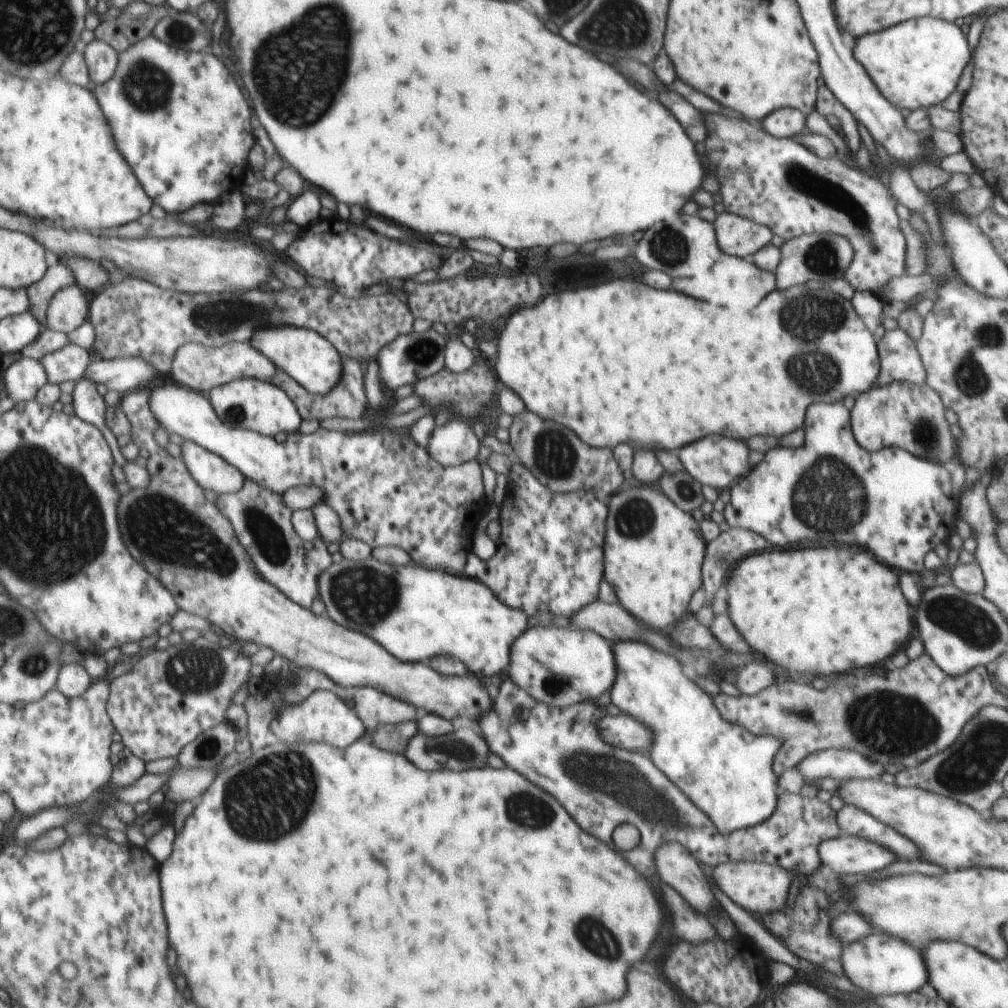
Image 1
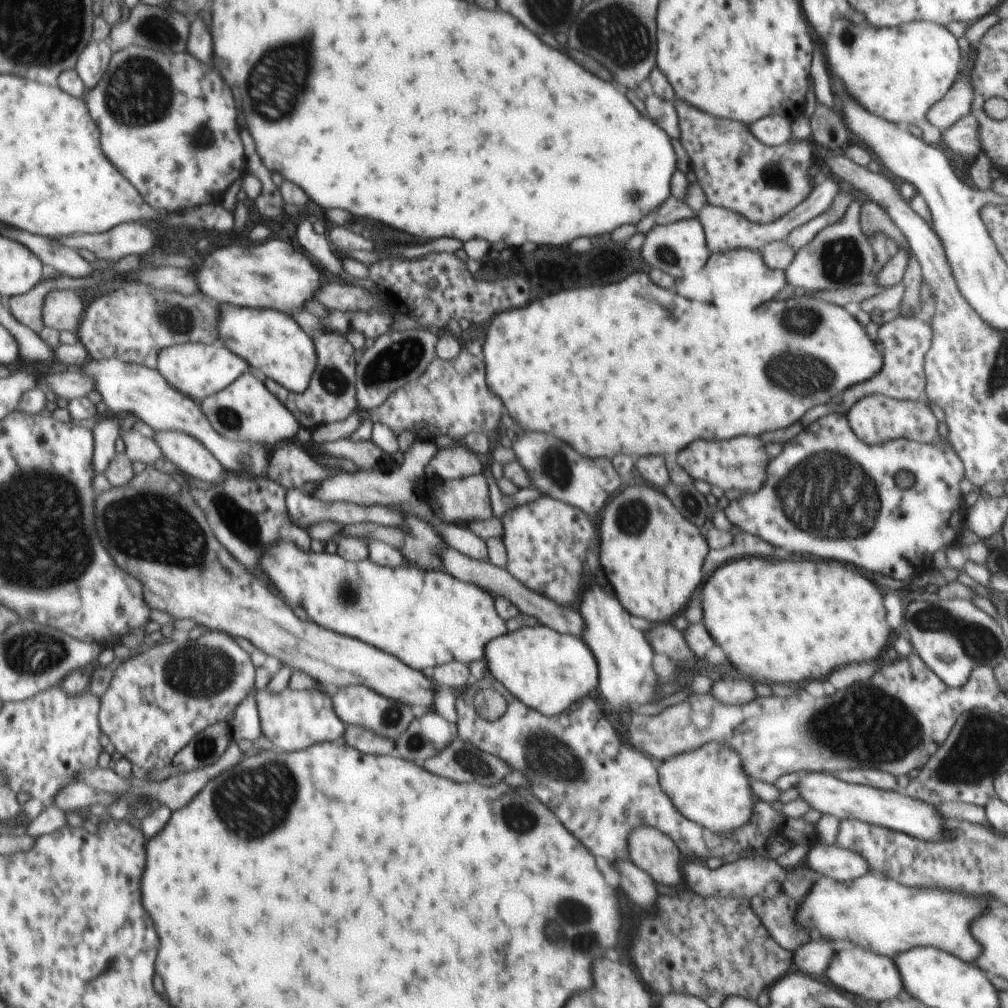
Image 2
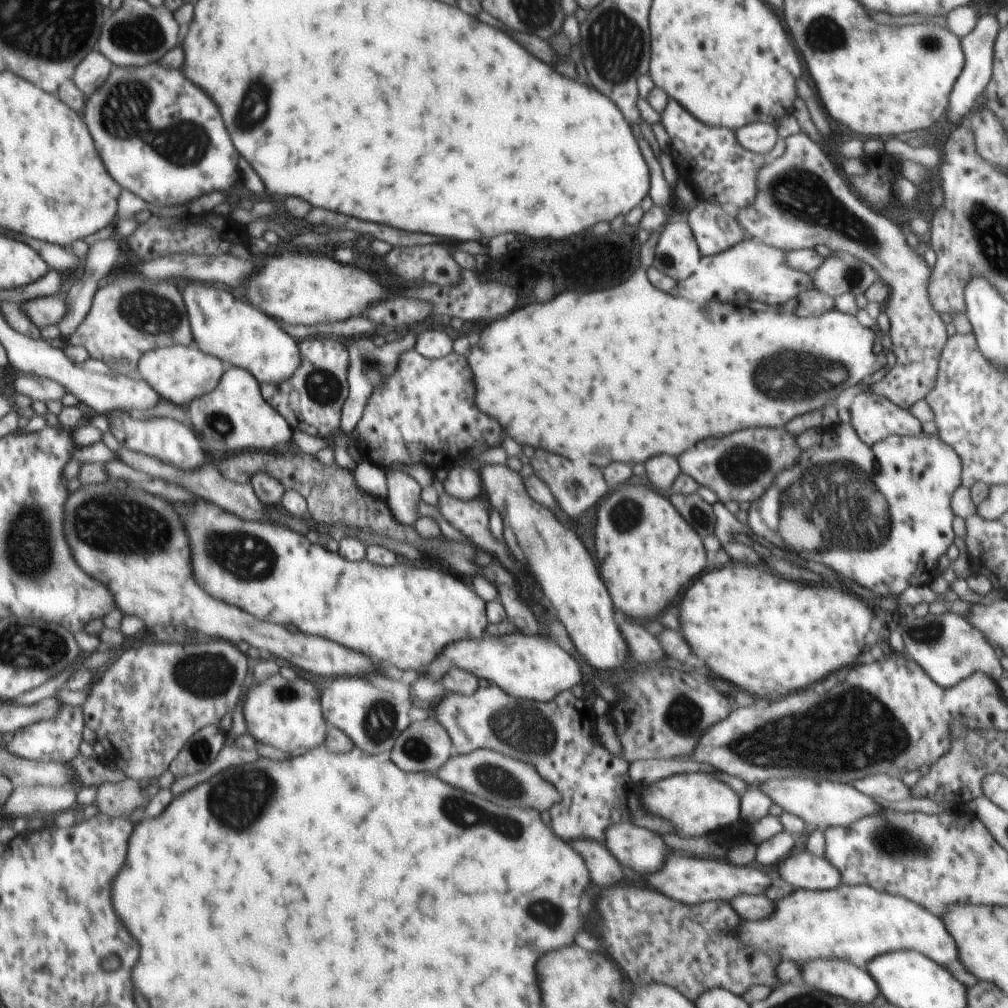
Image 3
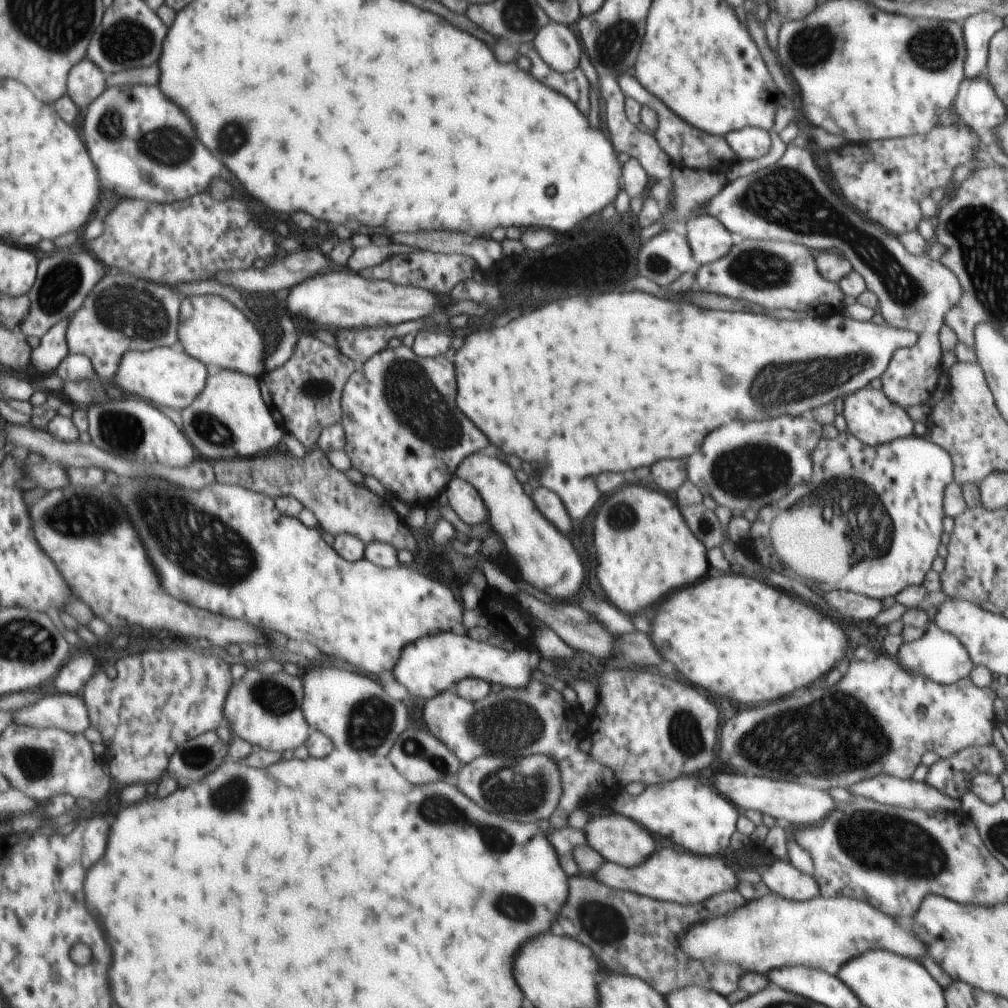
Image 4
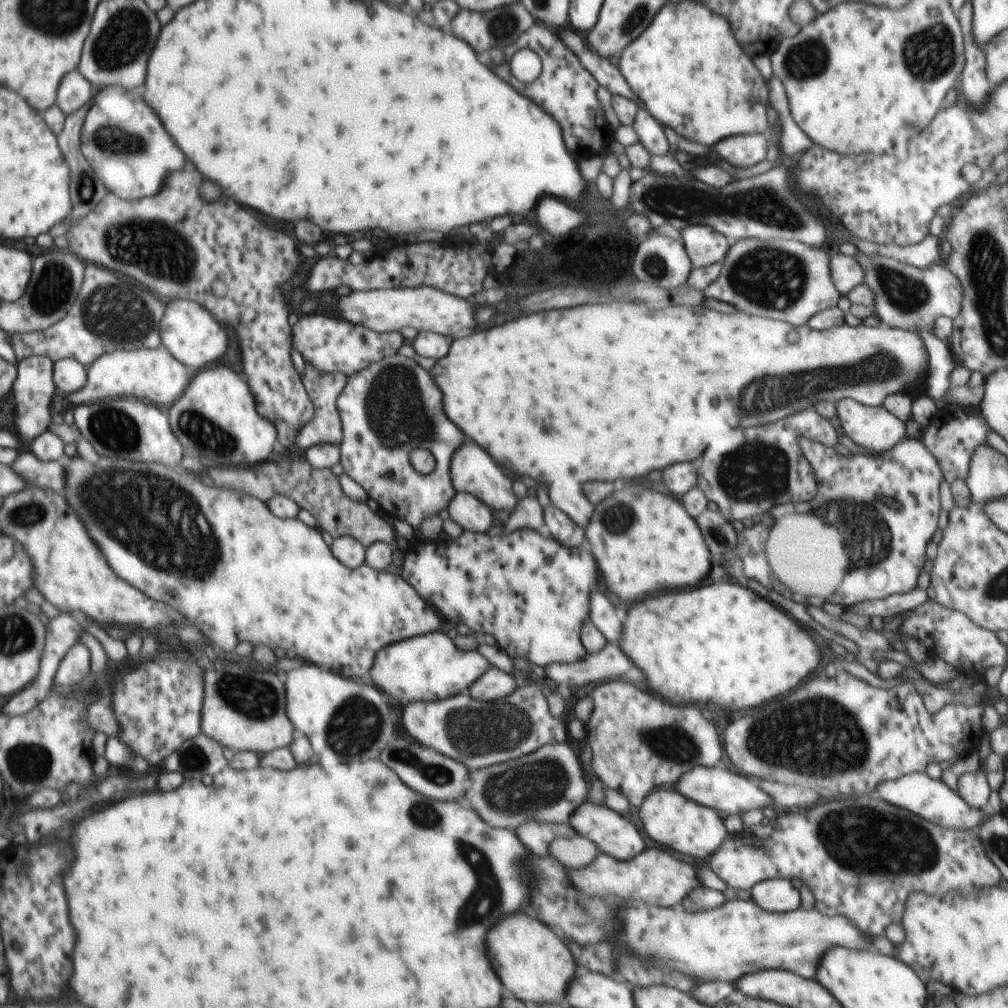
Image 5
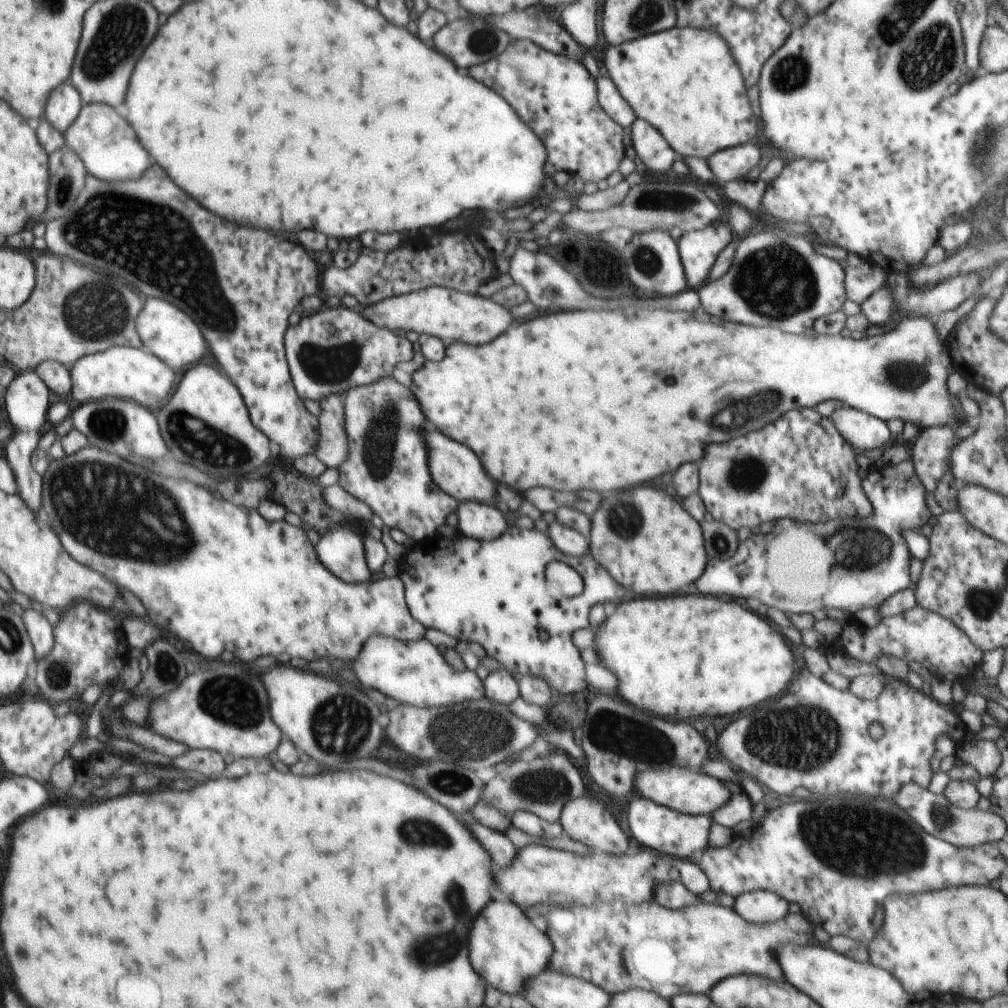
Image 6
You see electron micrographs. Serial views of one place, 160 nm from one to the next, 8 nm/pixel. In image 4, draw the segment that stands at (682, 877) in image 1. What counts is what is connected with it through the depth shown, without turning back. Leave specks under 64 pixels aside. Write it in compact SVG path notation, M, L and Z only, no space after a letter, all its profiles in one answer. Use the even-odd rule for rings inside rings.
M621 813L592 815L585 828L585 840L605 860L612 860L620 866L633 867L643 863L655 850L651 831Z

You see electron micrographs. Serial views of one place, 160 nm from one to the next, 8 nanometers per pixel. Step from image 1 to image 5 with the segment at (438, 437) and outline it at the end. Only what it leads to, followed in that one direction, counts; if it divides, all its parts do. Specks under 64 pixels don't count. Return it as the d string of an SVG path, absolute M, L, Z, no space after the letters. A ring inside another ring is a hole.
M455 493L455 497L448 506L450 516L456 524L460 524L464 530L470 532L486 532L490 526L490 507L482 504L470 493Z

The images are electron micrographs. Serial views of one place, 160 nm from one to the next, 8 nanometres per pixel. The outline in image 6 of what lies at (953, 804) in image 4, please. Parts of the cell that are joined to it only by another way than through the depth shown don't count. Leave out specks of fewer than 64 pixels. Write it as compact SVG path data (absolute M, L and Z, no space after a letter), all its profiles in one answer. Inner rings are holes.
M916 783L903 785L893 800L913 821L917 822L923 831L958 848L974 849L980 845L997 844L1005 837L1007 831L1004 819L996 813L992 814L992 810L958 808L942 793L932 793L929 789L919 787Z

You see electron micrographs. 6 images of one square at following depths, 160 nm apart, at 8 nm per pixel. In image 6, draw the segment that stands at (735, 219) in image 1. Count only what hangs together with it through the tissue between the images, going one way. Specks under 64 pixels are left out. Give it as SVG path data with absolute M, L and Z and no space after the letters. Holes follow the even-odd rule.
M724 223L709 224L700 230L693 230L683 233L678 240L677 247L680 253L680 260L685 272L685 281L687 282L686 290L698 290L706 282L711 272L713 264L716 262L717 256L726 248L726 245L732 241L733 232L728 225Z

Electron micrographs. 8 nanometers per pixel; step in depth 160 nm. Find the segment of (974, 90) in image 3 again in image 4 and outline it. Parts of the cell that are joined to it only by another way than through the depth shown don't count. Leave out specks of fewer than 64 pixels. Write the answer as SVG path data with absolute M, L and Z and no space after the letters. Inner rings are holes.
M982 11L974 13L962 22L967 50L964 63L966 79L974 78L986 70L989 42L994 34L1005 26L1003 18Z

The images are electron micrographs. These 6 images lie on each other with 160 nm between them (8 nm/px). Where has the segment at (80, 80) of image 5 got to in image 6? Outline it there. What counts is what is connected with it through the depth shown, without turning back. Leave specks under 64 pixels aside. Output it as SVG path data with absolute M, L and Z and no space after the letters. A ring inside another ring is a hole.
M66 81L48 95L42 118L63 133L76 120L82 105L79 92Z

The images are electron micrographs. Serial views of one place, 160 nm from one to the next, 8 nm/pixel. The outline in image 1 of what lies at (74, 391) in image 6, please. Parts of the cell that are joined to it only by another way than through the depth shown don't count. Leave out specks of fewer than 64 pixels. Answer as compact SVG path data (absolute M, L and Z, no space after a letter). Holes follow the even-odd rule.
M222 341L219 346L183 343L176 350L172 359L172 378L178 385L207 394L210 389L232 382L239 378L257 378L270 381L277 371L269 358L256 350L248 342Z

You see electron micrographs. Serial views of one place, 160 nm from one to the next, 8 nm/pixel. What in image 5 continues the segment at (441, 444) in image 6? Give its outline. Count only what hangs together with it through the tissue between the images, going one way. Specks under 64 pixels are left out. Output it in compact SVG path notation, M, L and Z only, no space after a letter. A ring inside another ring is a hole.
M472 439L466 440L454 451L450 459L450 480L458 493L470 493L479 501L496 510L512 510L516 506L516 498L512 492L514 480L504 474L504 470L492 460L486 451Z

